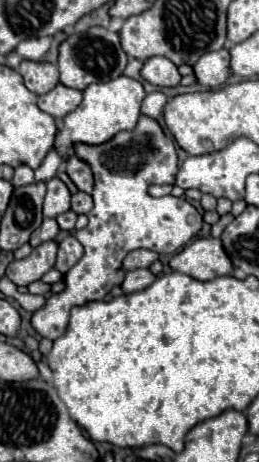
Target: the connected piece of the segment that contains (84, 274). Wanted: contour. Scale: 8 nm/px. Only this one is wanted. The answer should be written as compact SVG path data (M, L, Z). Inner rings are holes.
M141 116L133 130L119 132L111 140L107 140L103 144L97 144L97 146L77 142L77 144L73 144L73 150L75 150L75 156L79 160L87 162L91 172L93 172L95 186L93 186L91 196L93 196L95 206L89 212L89 224L83 230L75 232L75 238L85 248L83 258L65 274L65 288L63 288L63 292L51 294L47 298L45 306L39 308L37 312L33 312L33 316L31 316L31 326L35 328L35 332L39 332L41 336L45 336L49 340L57 340L59 336L65 334L73 306L85 304L87 300L103 300L105 294L109 294L113 286L121 286L121 282L125 278L123 258L127 256L127 252L137 250L137 248L147 248L147 250L155 250L157 254L175 254L193 236L197 236L197 232L203 226L201 214L185 198L175 198L175 196L153 198L149 194L149 186L151 184L173 182L175 180L175 172L177 172L177 150L175 150L175 144L173 144L171 138L165 136L165 132L157 124L157 120L153 120L149 116Z

